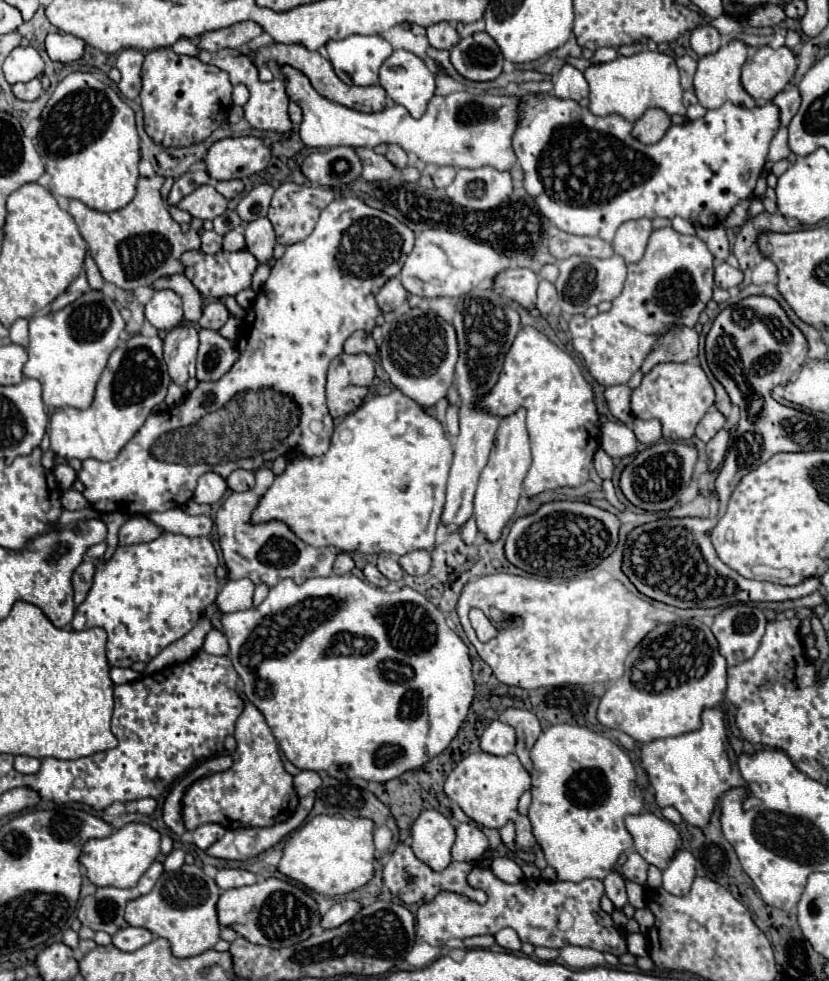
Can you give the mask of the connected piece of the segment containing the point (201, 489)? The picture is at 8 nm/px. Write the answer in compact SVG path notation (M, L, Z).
M209 471L209 473L203 473L199 477L199 483L195 487L195 493L193 493L193 501L195 503L217 503L227 491L227 483L221 475Z

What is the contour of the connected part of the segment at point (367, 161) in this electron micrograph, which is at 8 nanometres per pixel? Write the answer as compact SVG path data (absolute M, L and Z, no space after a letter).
M361 147L361 149L355 149L355 151L357 151L357 155L363 163L363 171L361 171L363 181L373 183L373 181L379 181L379 179L391 179L395 175L395 167L383 155L377 155L369 147Z

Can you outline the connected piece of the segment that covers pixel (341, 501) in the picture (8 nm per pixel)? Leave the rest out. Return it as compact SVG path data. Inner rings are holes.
M393 389L389 395L385 397L373 397L369 401L365 401L355 413L347 415L337 427L335 433L331 437L331 447L325 455L321 457L311 457L311 459L291 459L287 463L287 469L283 475L279 475L275 479L275 483L267 489L267 493L263 495L259 507L253 511L253 523L259 521L271 521L271 519L279 519L285 521L291 531L303 539L305 543L313 545L313 547L323 547L323 545L333 545L341 551L361 551L361 553L395 553L395 555L405 555L407 551L415 551L415 549L431 549L435 543L435 529L439 525L441 519L441 511L445 505L445 485L447 485L447 475L449 475L449 467L451 467L451 457L453 457L453 449L451 443L443 431L443 425L427 415L413 399L405 397L399 389Z

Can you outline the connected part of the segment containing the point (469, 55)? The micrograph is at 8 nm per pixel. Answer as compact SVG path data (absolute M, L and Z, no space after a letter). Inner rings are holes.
M473 33L451 49L451 63L465 79L491 81L501 73L503 55L487 33Z

